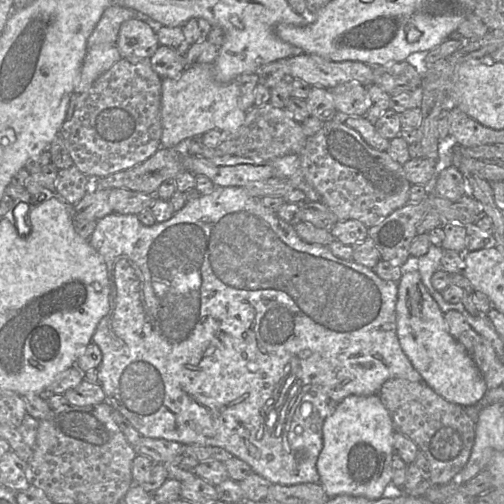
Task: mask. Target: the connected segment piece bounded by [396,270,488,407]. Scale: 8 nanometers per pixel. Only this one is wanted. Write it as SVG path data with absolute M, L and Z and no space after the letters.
M419 271L404 272L398 282L398 299L396 303L397 335L401 348L410 360L415 370L421 375L422 381L446 401L471 407L478 404L487 392L487 386L480 370L466 349L449 332L442 312L437 302L422 283Z

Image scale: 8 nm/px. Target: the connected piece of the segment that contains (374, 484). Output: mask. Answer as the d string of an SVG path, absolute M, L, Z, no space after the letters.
M378 394L345 397L323 423L323 447L317 459L317 471L327 495L382 498L393 478L395 432L391 415Z

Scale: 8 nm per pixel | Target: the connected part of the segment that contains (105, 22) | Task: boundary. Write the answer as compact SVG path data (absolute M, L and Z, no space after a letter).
M112 4L111 6L106 8L100 20L98 21L97 25L95 26L93 32L91 33L91 35L89 36L87 40L87 49L91 49L95 46L98 46L99 44L116 44L120 26L122 25L123 22L130 20L132 18L141 17L141 21L142 21L144 17L144 19L147 18L155 22L149 16L144 15L144 14L137 14L135 11L136 10L127 9L117 4Z

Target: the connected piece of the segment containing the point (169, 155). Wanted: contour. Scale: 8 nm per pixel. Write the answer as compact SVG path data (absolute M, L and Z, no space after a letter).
M160 148L145 162L100 178L98 190L121 188L154 195L162 182L185 171L182 164L185 154L184 150Z

